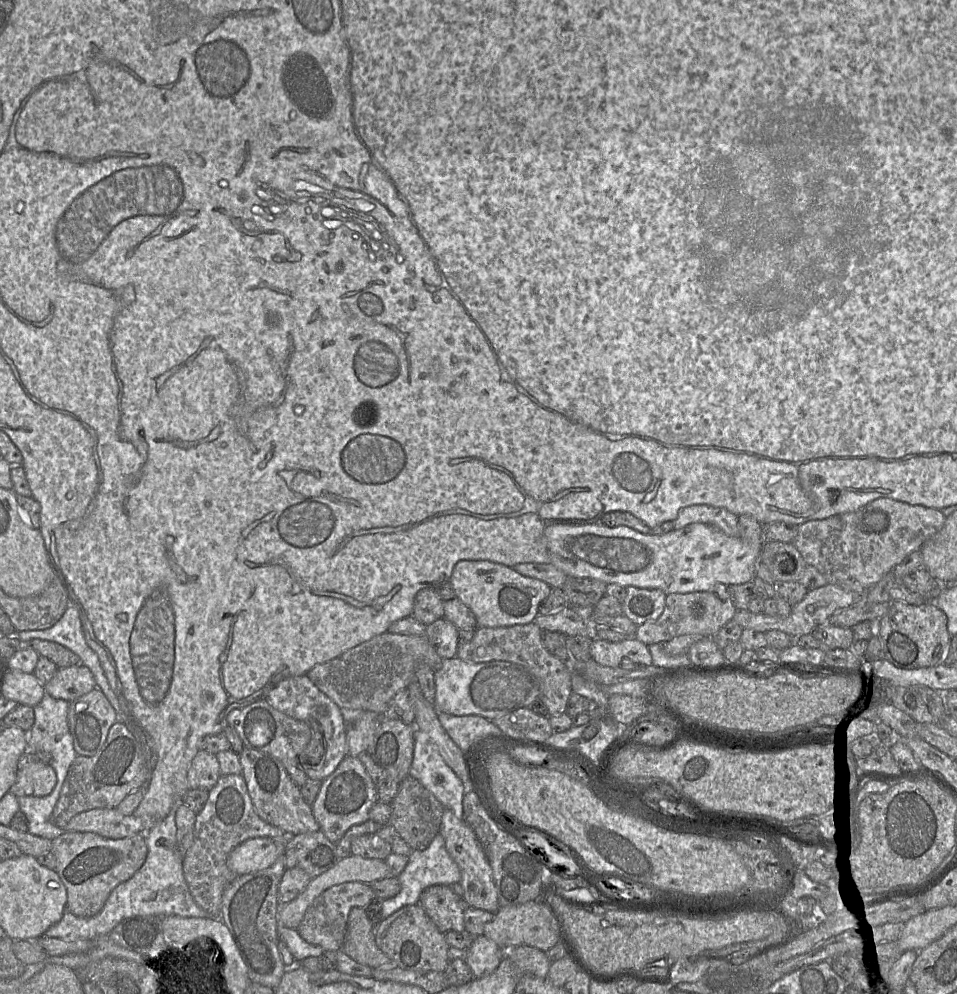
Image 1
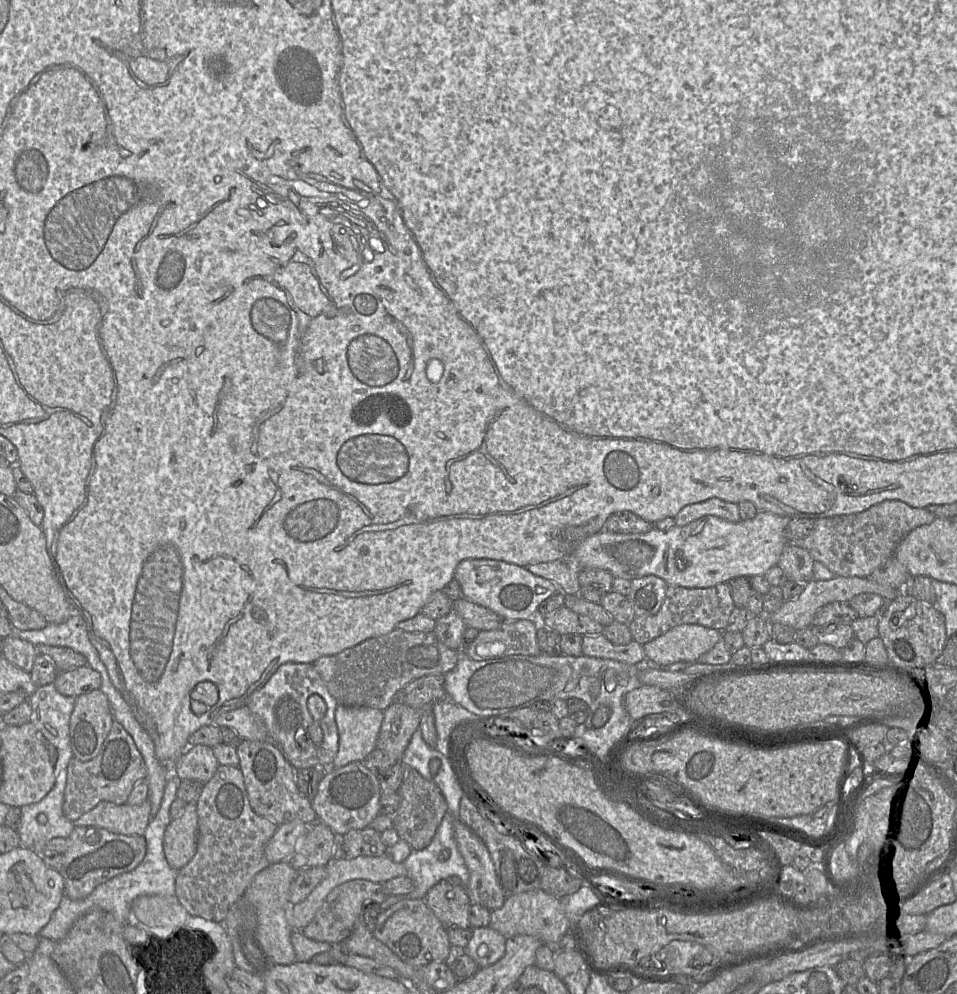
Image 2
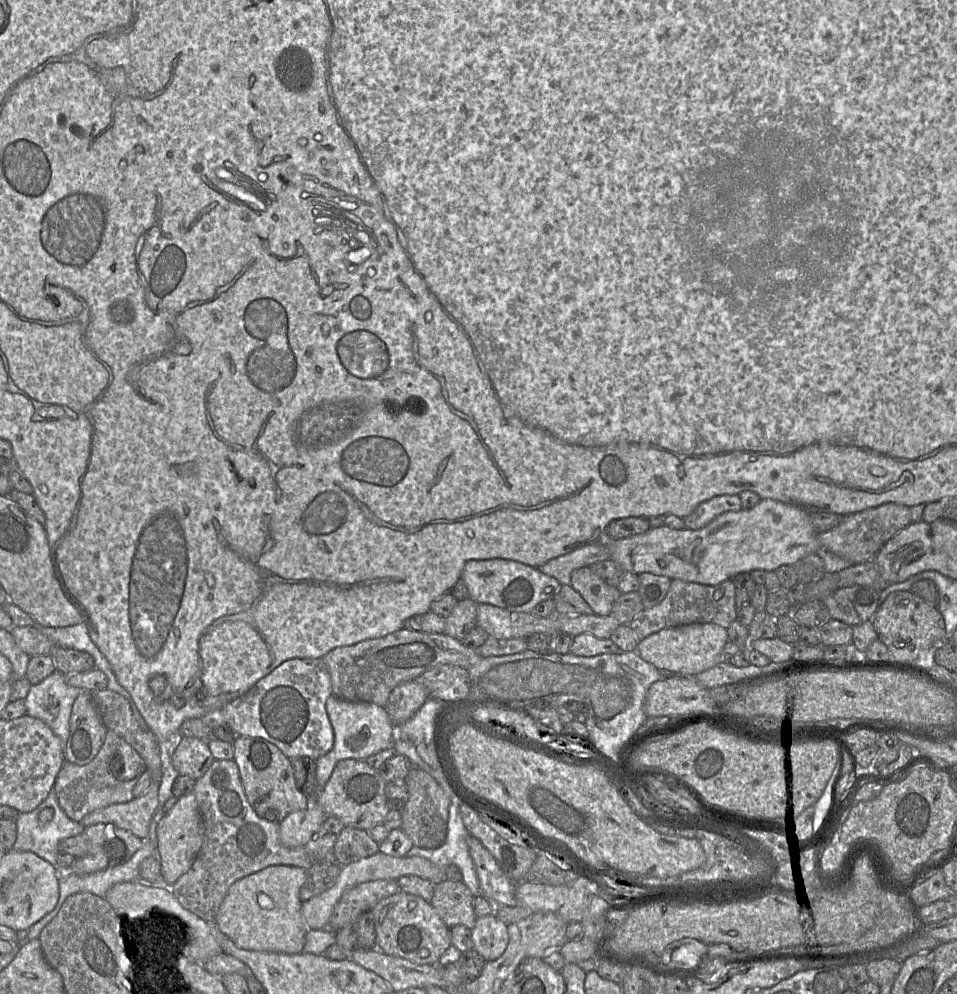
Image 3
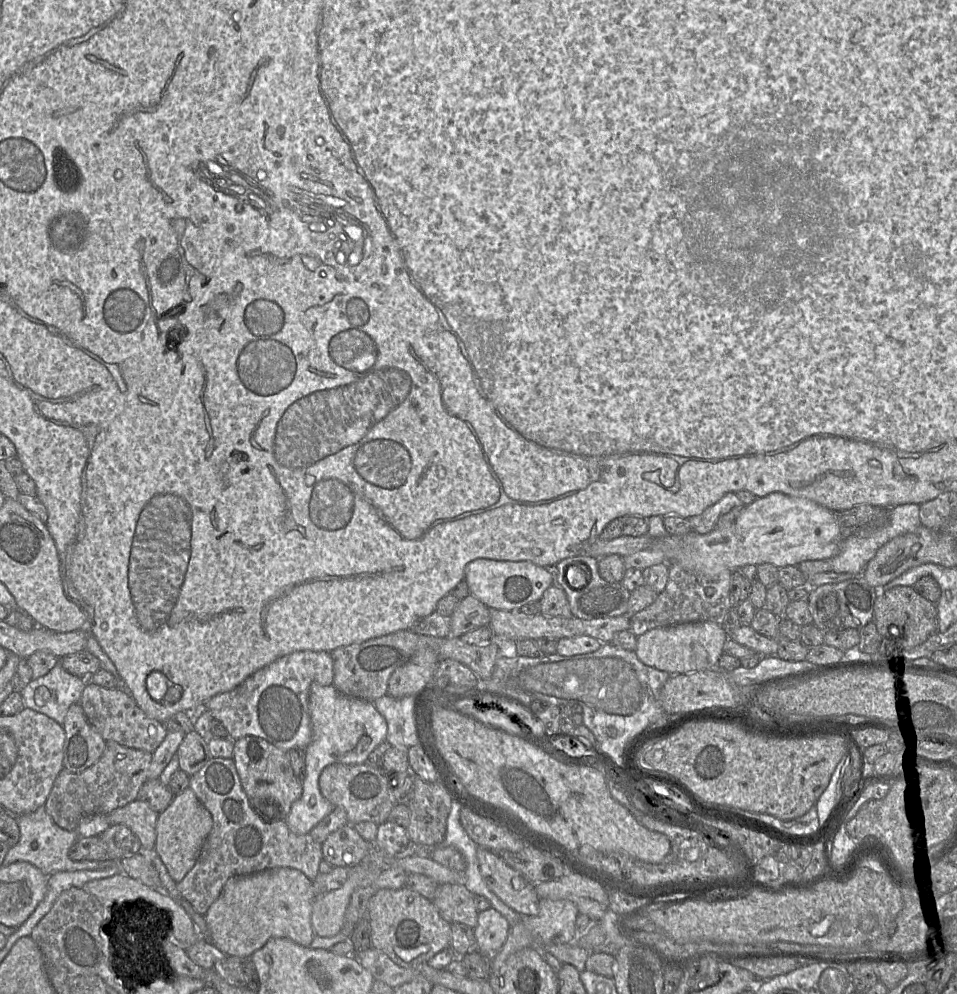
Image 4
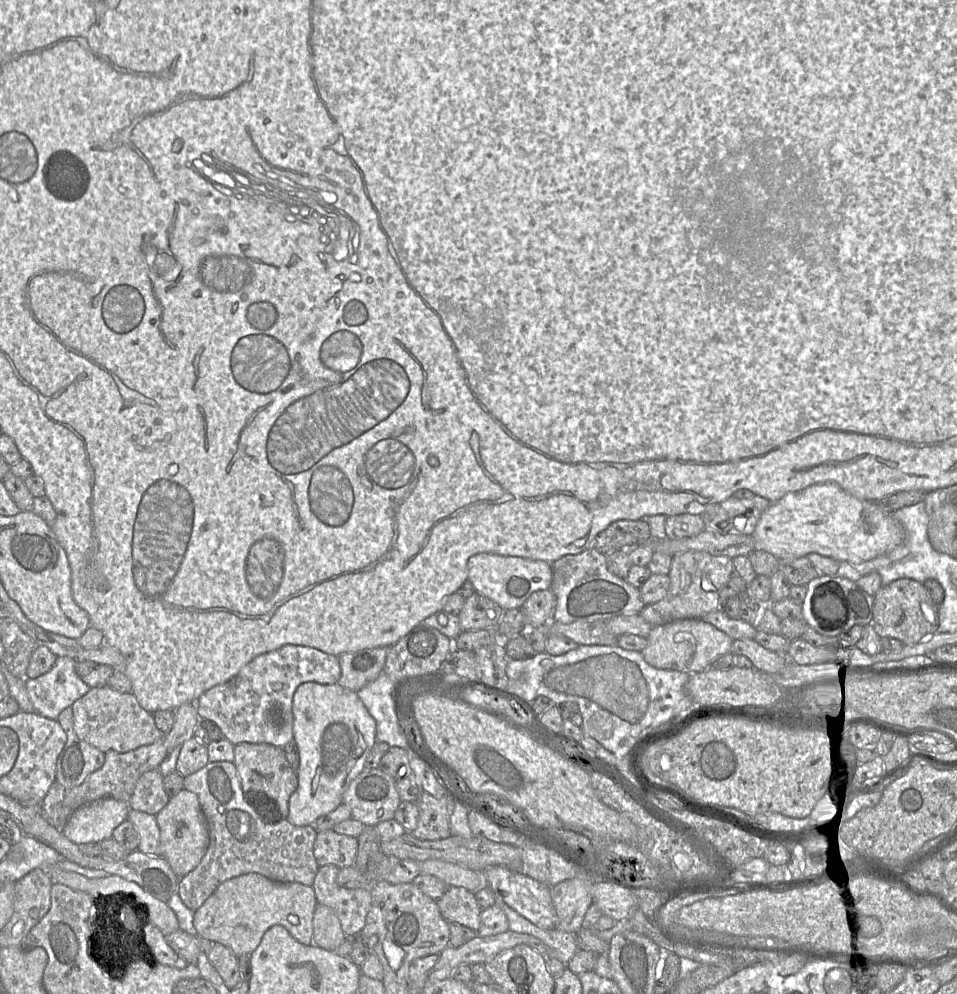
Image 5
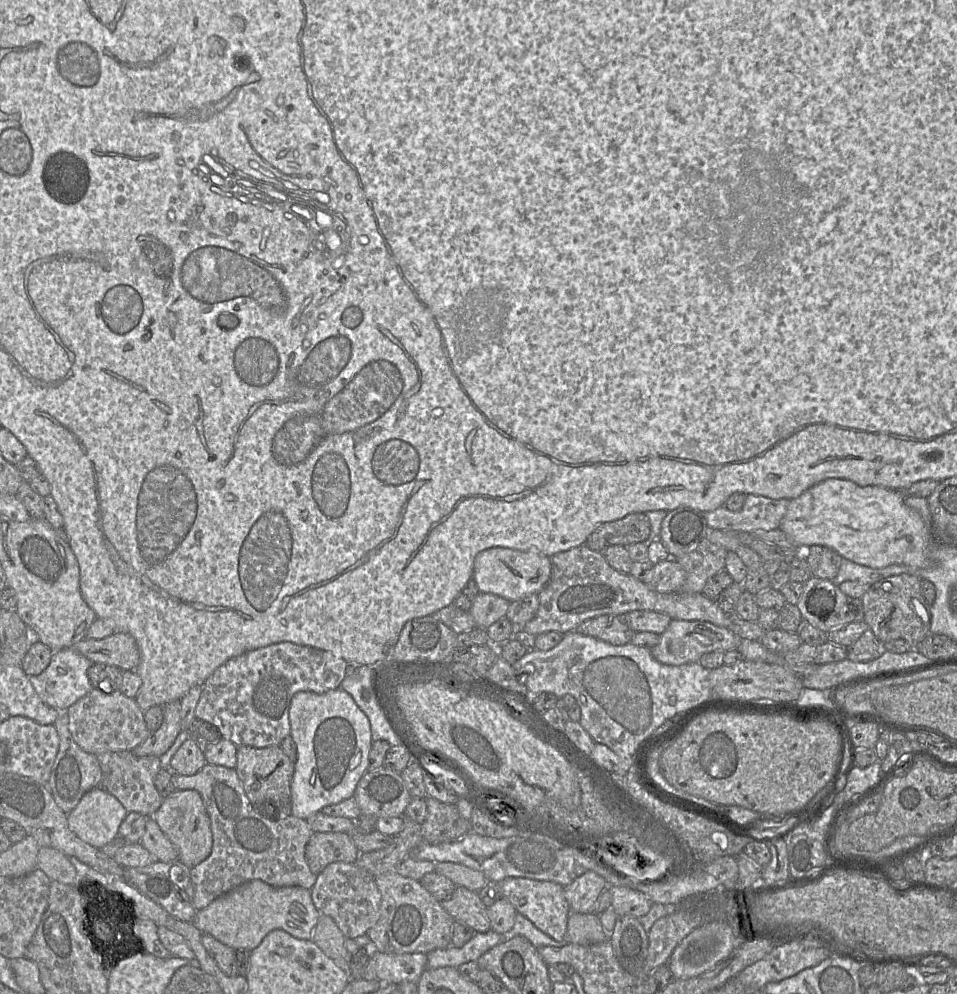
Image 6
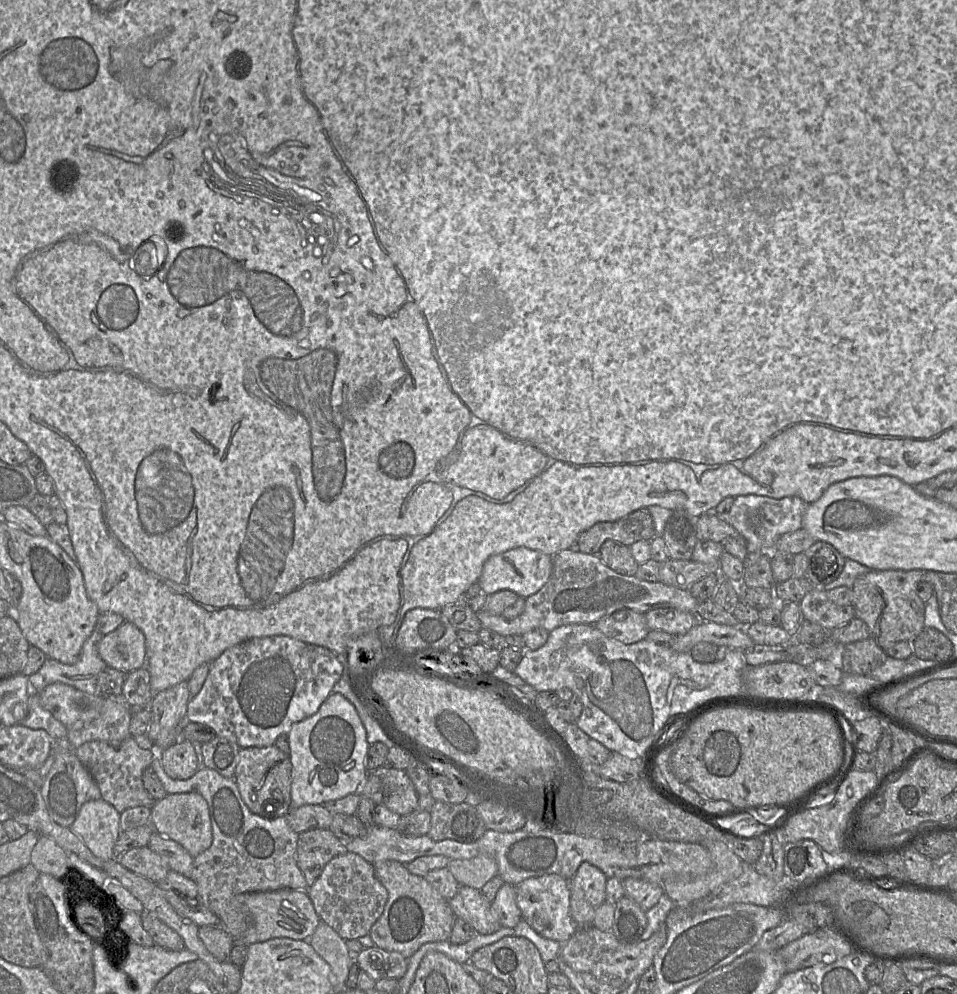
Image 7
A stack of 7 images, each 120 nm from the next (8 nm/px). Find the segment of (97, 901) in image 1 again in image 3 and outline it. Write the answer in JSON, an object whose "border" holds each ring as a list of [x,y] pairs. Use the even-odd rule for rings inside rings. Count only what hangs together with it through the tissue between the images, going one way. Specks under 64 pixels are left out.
{"border":[[[96,824],[84,828],[89,839],[89,852],[83,858],[76,858],[70,866],[70,872],[78,875],[91,874],[121,865],[127,862],[143,846],[143,840],[131,832],[112,824]]]}

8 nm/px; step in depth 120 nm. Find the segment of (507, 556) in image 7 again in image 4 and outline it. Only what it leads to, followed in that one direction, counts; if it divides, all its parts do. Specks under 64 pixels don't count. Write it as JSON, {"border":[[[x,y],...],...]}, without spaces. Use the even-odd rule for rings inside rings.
{"border":[[[479,558],[465,568],[465,580],[470,594],[490,609],[518,610],[522,606],[540,601],[546,589],[555,583],[552,569],[538,566],[530,561],[498,561]]]}

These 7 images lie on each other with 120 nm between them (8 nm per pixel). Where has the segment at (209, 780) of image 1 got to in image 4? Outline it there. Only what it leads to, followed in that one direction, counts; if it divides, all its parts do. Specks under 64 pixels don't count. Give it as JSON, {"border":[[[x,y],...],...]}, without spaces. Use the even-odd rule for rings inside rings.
{"border":[[[195,731],[187,733],[177,750],[180,770],[193,776],[212,757],[207,742]]]}

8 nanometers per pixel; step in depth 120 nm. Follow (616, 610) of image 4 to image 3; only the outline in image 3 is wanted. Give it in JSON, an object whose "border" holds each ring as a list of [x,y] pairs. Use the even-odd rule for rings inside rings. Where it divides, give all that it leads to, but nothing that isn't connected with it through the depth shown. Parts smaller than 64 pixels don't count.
{"border":[[[591,567],[574,570],[570,586],[583,597],[593,614],[599,616],[610,615],[614,603],[622,594],[618,587],[607,584],[597,576]]]}

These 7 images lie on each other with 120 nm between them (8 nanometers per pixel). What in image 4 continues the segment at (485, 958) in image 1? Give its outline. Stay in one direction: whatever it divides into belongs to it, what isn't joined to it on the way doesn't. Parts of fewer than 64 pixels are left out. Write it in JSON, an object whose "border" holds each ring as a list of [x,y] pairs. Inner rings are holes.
{"border":[[[493,907],[479,912],[474,928],[476,949],[483,955],[494,956],[504,945],[509,929],[507,919]]]}

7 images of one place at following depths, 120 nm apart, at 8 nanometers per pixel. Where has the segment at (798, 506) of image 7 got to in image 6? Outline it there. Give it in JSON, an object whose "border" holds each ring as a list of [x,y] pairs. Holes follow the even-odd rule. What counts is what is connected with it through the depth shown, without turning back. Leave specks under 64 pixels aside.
{"border":[[[748,494],[741,509],[730,511],[724,506],[705,513],[712,530],[754,532],[777,529],[792,499],[771,499]]]}

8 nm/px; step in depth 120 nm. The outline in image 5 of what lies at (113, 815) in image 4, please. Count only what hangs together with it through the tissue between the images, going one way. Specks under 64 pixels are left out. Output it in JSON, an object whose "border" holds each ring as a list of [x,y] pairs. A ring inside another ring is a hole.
{"border":[[[130,809],[127,820],[132,823],[135,831],[139,834],[138,850],[149,856],[162,856],[160,829],[156,815]]]}

